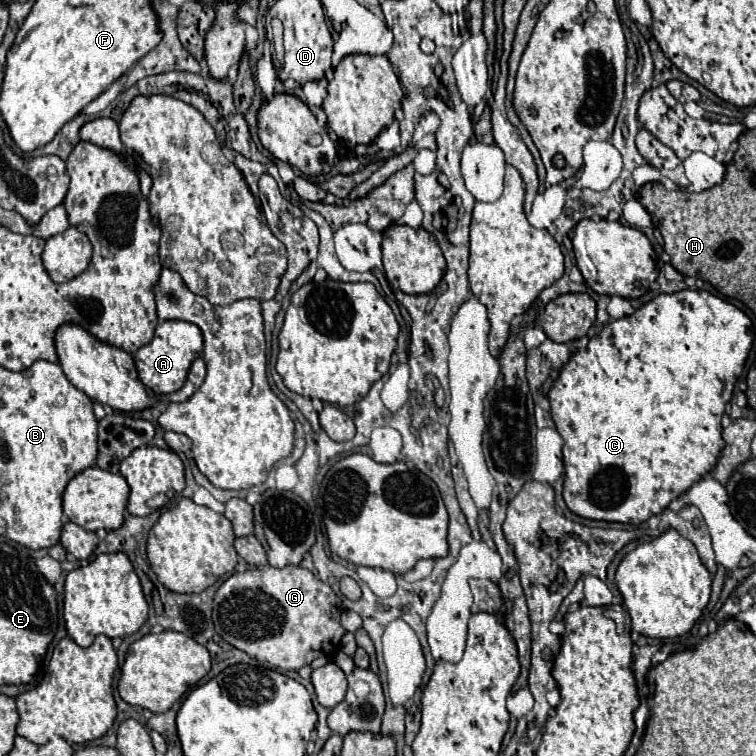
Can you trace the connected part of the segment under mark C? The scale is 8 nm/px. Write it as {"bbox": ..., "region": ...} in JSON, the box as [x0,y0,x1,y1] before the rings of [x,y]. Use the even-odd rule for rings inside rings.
{"bbox":[549,289,753,523],"region":[[[683,289],[671,295],[657,295],[647,305],[639,307],[633,315],[609,321],[599,335],[591,337],[585,349],[579,349],[571,355],[567,365],[561,369],[559,379],[553,383],[549,391],[551,401],[551,417],[559,435],[563,437],[563,463],[565,463],[565,483],[563,483],[563,499],[579,517],[595,519],[595,521],[609,521],[609,523],[645,523],[649,517],[659,515],[667,505],[685,493],[695,481],[699,481],[705,473],[709,473],[719,459],[723,449],[721,439],[721,417],[725,413],[725,405],[731,401],[733,387],[737,377],[743,371],[745,359],[749,355],[753,343],[753,323],[751,319],[733,303],[723,301],[707,291],[689,291]]]}

